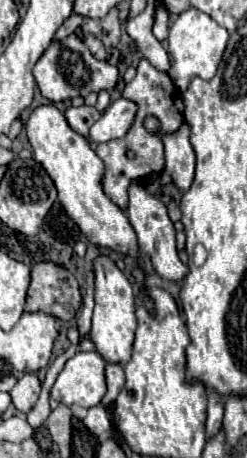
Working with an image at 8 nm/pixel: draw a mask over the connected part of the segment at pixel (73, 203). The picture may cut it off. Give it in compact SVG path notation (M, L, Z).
M54 105L36 107L30 113L24 129L32 145L34 159L46 169L46 173L54 181L58 189L58 201L62 203L68 217L80 227L80 231L100 247L112 247L126 255L136 255L138 245L134 229L130 227L126 213L104 195L102 191L104 163L94 153L88 139L72 131L64 113L60 113Z

